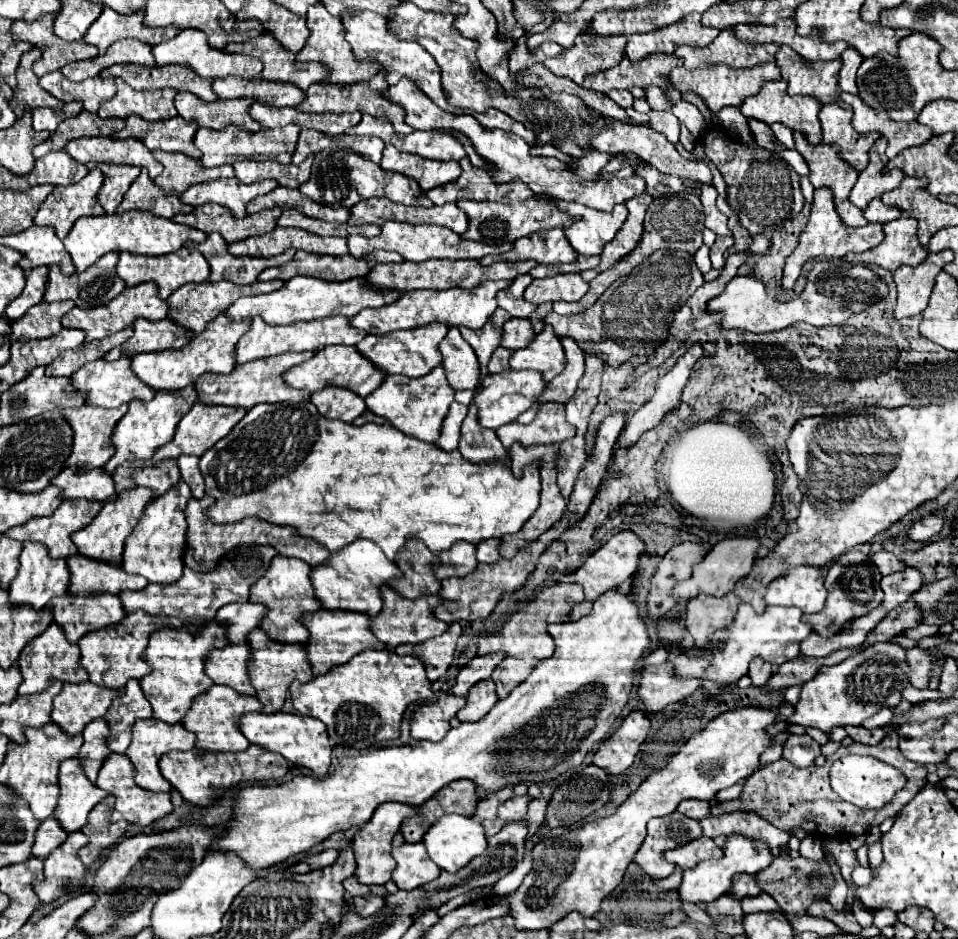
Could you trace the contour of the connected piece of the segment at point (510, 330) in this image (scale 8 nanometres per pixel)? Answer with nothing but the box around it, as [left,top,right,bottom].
[502,317,536,351]

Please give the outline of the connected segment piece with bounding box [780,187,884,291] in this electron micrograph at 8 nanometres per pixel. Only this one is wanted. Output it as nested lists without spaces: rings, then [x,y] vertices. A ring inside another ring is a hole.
[[[822,187],[822,189],[816,189],[814,193],[814,201],[812,201],[812,209],[810,209],[810,217],[808,217],[808,223],[806,227],[802,229],[800,233],[800,239],[798,239],[798,247],[792,251],[792,255],[786,259],[786,265],[784,265],[784,275],[782,275],[782,289],[784,291],[790,291],[794,289],[796,285],[796,279],[800,277],[800,271],[804,267],[804,263],[808,259],[840,259],[848,253],[862,253],[862,251],[868,251],[872,247],[876,247],[880,241],[884,239],[882,235],[882,225],[876,225],[876,223],[868,223],[866,227],[846,227],[840,223],[838,219],[838,213],[834,209],[834,203],[832,203],[832,193]]]

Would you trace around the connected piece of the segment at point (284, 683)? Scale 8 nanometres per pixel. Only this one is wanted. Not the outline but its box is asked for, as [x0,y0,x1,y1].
[248,629,314,713]

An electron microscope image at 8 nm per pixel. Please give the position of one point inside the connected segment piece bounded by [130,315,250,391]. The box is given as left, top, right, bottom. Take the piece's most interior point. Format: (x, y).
(213, 352)

